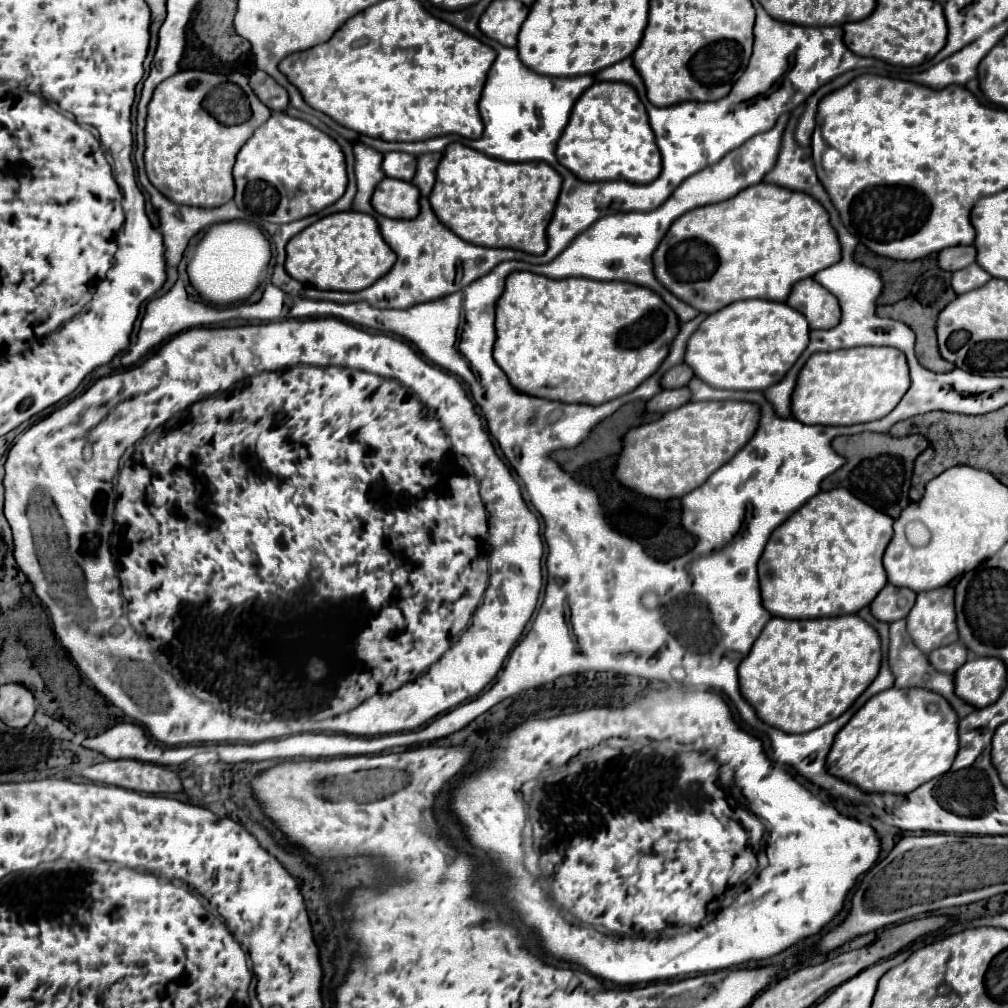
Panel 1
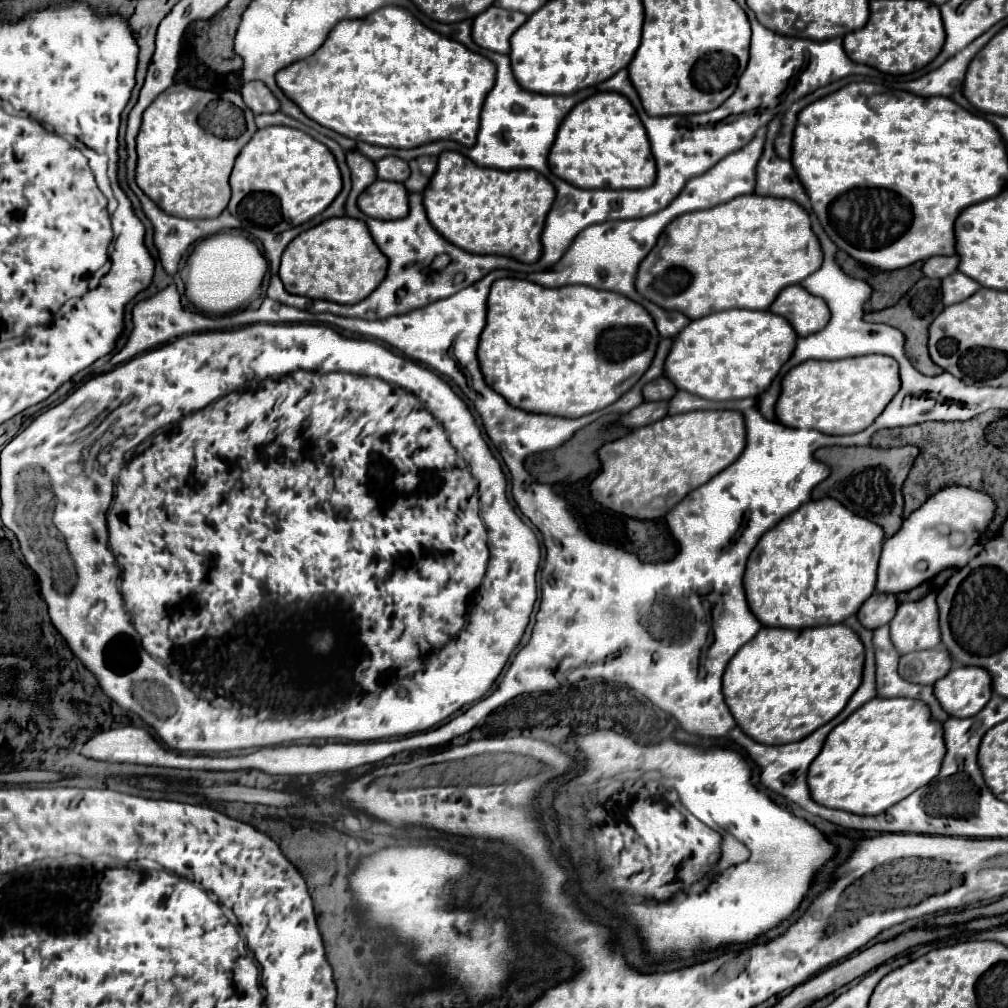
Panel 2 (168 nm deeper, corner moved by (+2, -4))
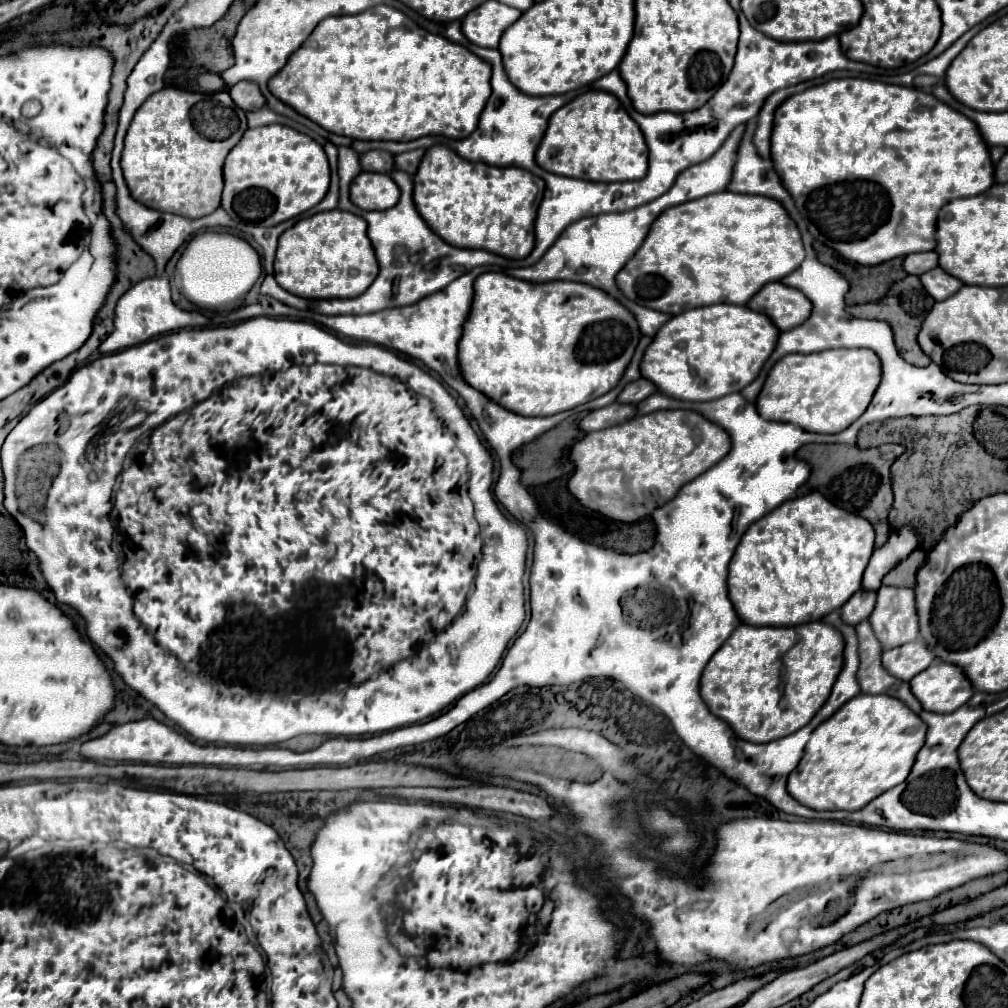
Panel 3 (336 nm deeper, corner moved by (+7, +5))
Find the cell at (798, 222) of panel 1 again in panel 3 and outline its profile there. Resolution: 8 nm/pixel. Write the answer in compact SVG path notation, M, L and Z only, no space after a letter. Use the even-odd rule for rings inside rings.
M724 190L664 210L654 220L640 250L620 270L616 282L626 298L652 310L676 316L688 310L688 306L696 308L720 302L744 306L748 298L752 298L764 284L782 280L784 276L792 274L792 270L802 264L804 256L806 252L802 246L800 230L780 202L768 196L732 194Z

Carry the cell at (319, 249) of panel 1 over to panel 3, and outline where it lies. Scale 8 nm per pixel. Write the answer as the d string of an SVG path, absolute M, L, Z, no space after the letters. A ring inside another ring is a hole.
M342 210L318 212L310 218L302 218L278 240L274 276L284 290L302 298L360 296L378 276L378 260L366 236L366 222Z

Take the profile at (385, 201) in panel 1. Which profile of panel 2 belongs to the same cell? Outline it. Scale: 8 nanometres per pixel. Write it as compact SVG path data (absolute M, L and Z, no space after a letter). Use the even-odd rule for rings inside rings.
M381 181L371 183L357 201L359 209L373 219L401 219L409 213L407 189L403 183Z

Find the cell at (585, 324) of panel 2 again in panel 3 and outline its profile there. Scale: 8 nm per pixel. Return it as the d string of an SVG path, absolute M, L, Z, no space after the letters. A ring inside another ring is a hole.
M486 272L474 282L474 302L458 344L458 356L466 382L490 400L522 416L552 416L610 392L628 368L640 336L634 314L600 288L568 280L536 284Z

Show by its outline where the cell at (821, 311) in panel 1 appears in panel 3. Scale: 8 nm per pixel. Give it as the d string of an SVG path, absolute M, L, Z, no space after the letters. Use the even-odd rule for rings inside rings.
M782 282L764 286L748 302L748 308L772 318L772 322L782 332L804 324L804 320L808 320L808 316L812 314L812 302L804 294L800 294L800 290Z

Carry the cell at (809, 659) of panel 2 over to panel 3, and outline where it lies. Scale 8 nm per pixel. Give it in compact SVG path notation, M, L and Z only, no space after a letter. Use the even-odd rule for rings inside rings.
M808 622L808 624L798 624L798 626L786 626L786 628L780 628L780 626L750 626L750 624L742 624L734 630L734 634L724 642L724 646L712 656L712 660L708 662L706 670L704 670L704 678L702 678L702 698L708 702L708 708L712 712L716 712L720 718L726 718L726 722L732 726L732 730L748 740L748 742L772 742L772 740L778 740L782 736L788 736L790 732L796 732L798 728L806 726L814 714L826 704L830 692L832 692L832 686L836 682L836 676L842 672L842 666L844 666L844 636L840 634L840 630L836 630L834 626L830 626L828 622Z

